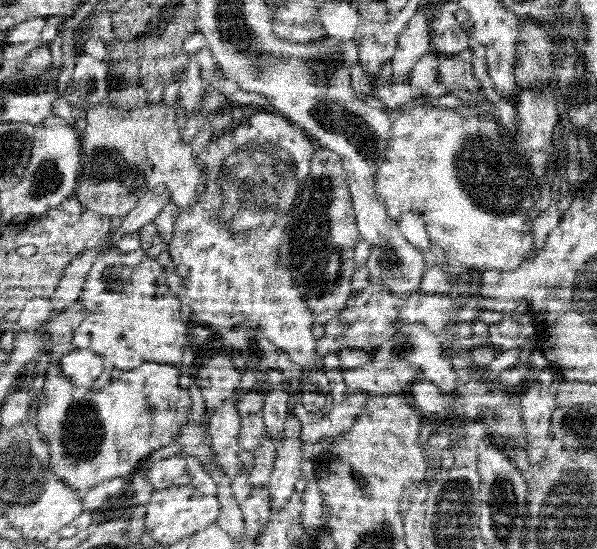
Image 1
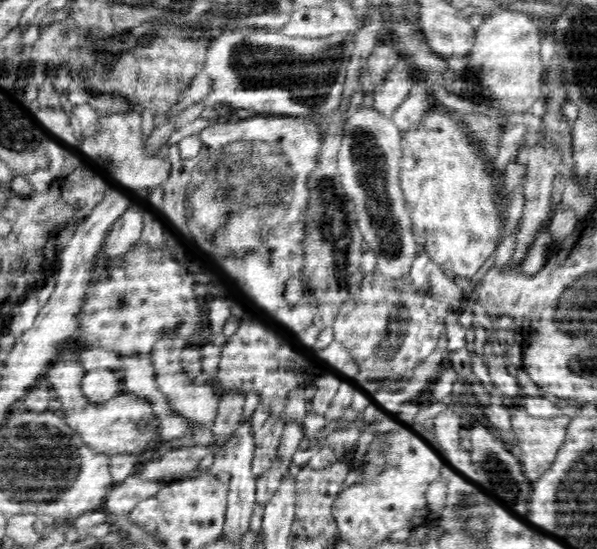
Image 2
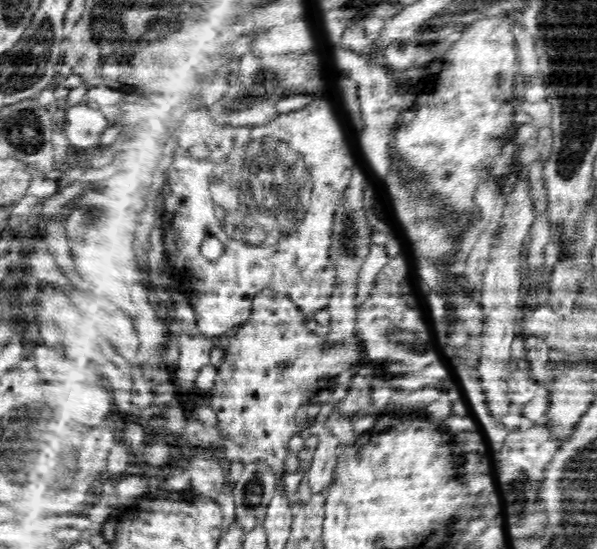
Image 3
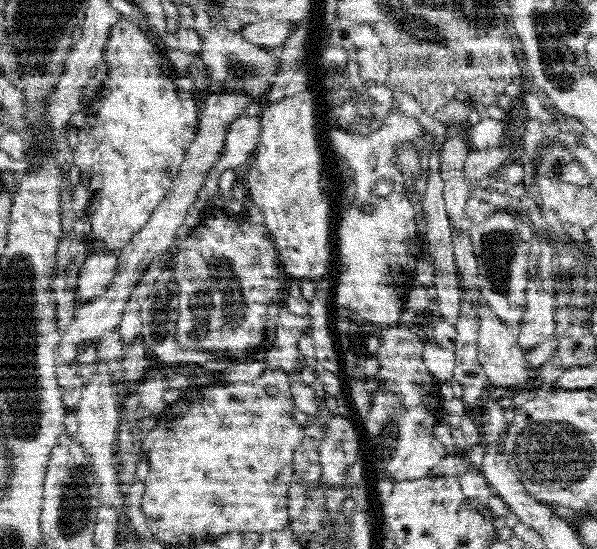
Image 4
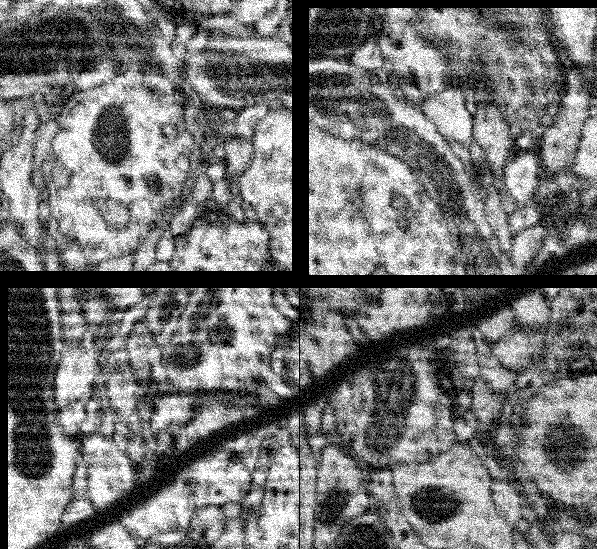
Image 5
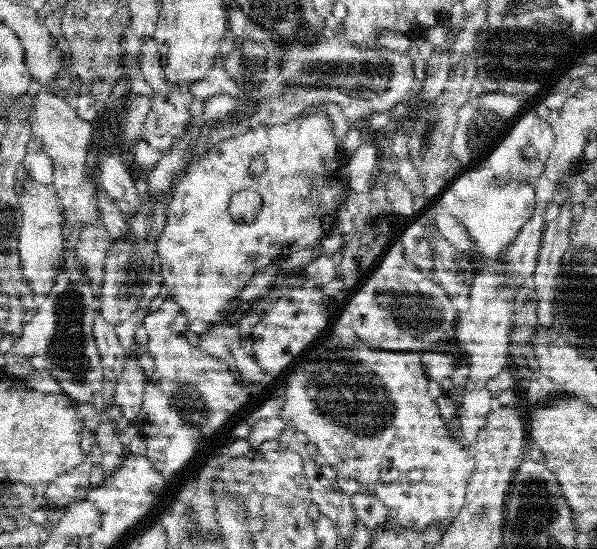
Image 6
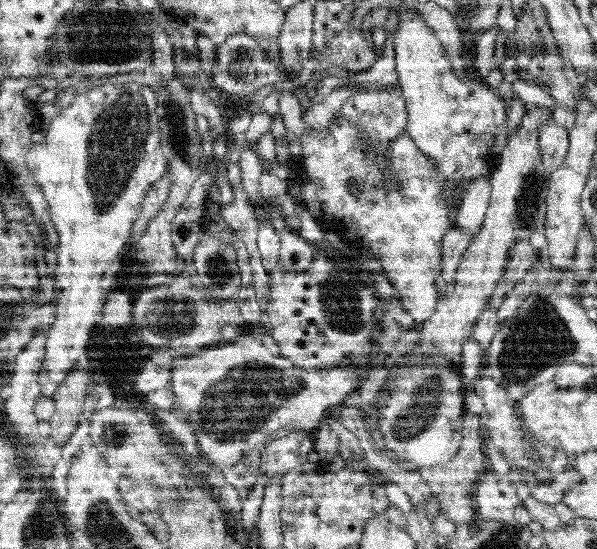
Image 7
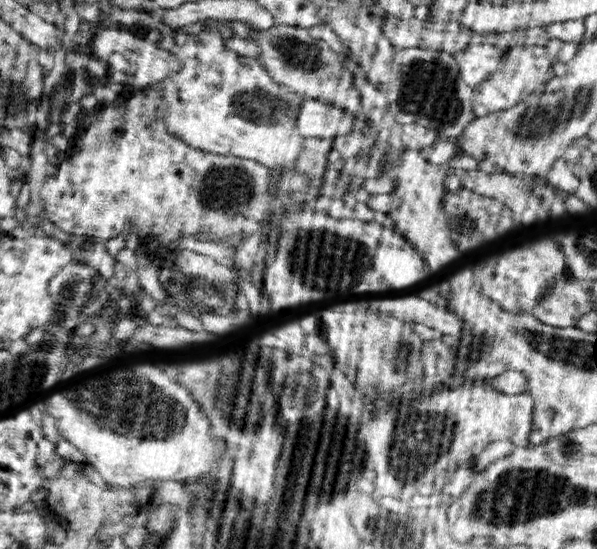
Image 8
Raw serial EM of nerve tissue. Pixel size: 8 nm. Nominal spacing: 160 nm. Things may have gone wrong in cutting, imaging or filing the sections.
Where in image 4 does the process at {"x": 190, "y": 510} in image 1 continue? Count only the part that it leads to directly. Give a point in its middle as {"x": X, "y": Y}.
{"x": 435, "y": 527}

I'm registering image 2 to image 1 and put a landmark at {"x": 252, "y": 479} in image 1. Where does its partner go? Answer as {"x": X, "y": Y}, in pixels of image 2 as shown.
{"x": 266, "y": 476}

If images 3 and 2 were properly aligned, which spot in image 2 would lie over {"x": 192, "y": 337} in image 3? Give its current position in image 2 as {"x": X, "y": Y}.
{"x": 209, "y": 309}

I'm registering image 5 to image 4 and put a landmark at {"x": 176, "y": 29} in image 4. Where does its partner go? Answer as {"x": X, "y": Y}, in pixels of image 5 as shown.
{"x": 162, "y": 27}

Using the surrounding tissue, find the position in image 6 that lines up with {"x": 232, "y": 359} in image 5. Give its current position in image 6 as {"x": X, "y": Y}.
{"x": 366, "y": 325}

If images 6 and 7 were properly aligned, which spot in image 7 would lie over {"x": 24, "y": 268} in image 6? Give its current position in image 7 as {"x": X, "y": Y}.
{"x": 579, "y": 261}

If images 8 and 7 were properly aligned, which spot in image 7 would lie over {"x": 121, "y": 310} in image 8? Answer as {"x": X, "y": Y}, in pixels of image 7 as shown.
{"x": 241, "y": 103}

